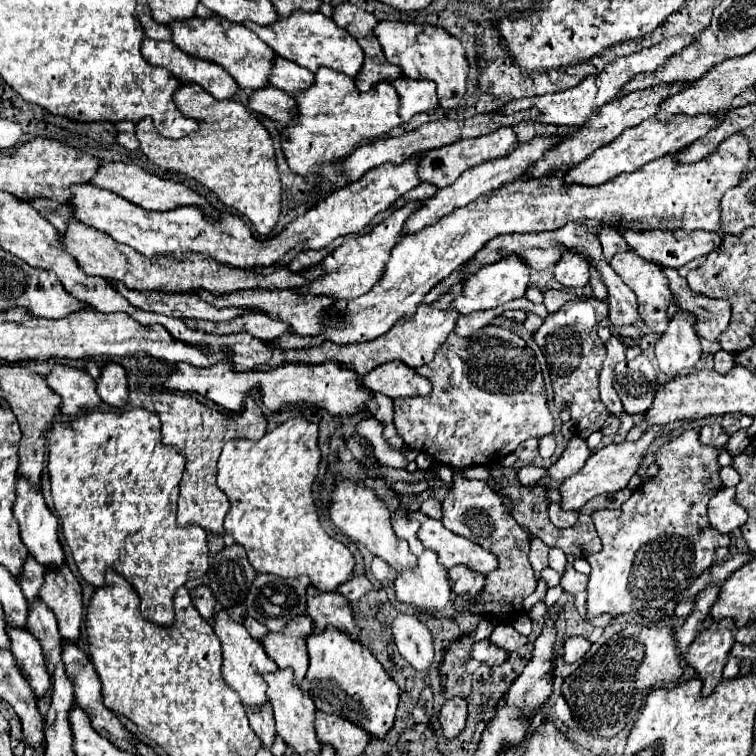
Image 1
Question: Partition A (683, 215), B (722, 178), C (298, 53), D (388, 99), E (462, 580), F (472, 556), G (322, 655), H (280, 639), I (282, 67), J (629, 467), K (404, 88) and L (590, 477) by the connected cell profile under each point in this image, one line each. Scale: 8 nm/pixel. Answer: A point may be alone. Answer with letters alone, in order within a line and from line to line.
A B
C
D
E
F
G
H
I
J L
K

